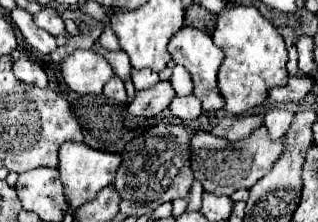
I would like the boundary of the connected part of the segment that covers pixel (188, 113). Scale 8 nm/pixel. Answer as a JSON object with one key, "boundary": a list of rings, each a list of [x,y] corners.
{"boundary":[[[194,95],[174,97],[174,101],[170,103],[170,111],[172,111],[174,117],[180,117],[182,121],[188,121],[188,119],[196,119],[202,113],[202,105]]]}

